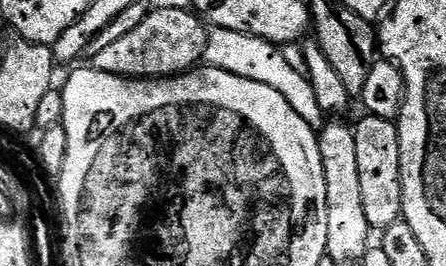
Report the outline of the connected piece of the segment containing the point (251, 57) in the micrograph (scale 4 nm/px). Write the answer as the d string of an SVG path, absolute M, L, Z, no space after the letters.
M216 29L208 41L205 62L208 67L216 70L224 70L253 80L257 84L269 84L269 88L277 88L277 92L281 92L281 96L289 100L293 112L297 112L297 116L301 116L305 124L313 128L322 127L325 115L323 109L317 104L317 96L313 96L311 81L307 79L302 69L294 70L287 63L287 58L283 53L284 51L273 42L266 42L248 34L238 34L232 30Z

